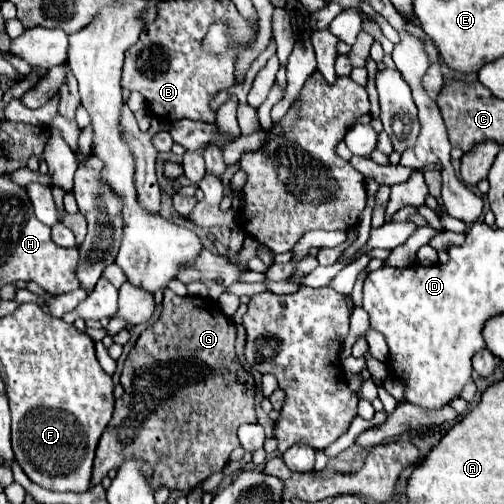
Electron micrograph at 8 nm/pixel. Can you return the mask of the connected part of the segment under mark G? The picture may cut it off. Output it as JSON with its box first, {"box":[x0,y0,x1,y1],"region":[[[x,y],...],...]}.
{"box":[91,290,257,492],"region":[[[167,290],[159,320],[141,332],[125,360],[121,374],[121,386],[125,388],[123,404],[117,402],[113,418],[99,440],[91,486],[99,484],[109,470],[119,470],[127,458],[139,458],[151,466],[151,490],[165,486],[189,492],[211,474],[221,472],[229,462],[229,454],[240,446],[237,428],[245,422],[257,422],[253,408],[255,384],[251,374],[237,362],[233,346],[235,324],[221,312],[217,300],[209,296],[177,296]]]}

